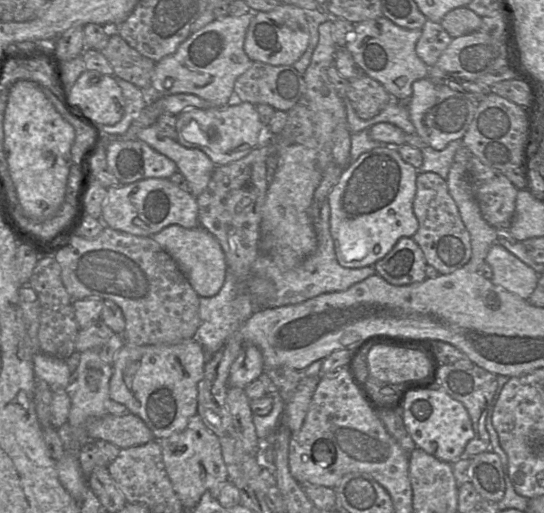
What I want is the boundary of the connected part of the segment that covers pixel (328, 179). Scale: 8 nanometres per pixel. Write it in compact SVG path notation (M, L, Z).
M335 163L330 164L324 171L322 181L314 193L310 216L316 232L317 248L313 254L295 267L285 267L281 256L259 253L252 264L252 276L244 285L237 280L228 267L220 291L212 297L199 297L201 323L193 338L203 346L206 362L257 310L298 304L323 293L345 291L368 276L376 274L374 266L345 268L338 263L336 258L334 241L330 233L330 207L327 197L338 183L343 171L344 168Z

